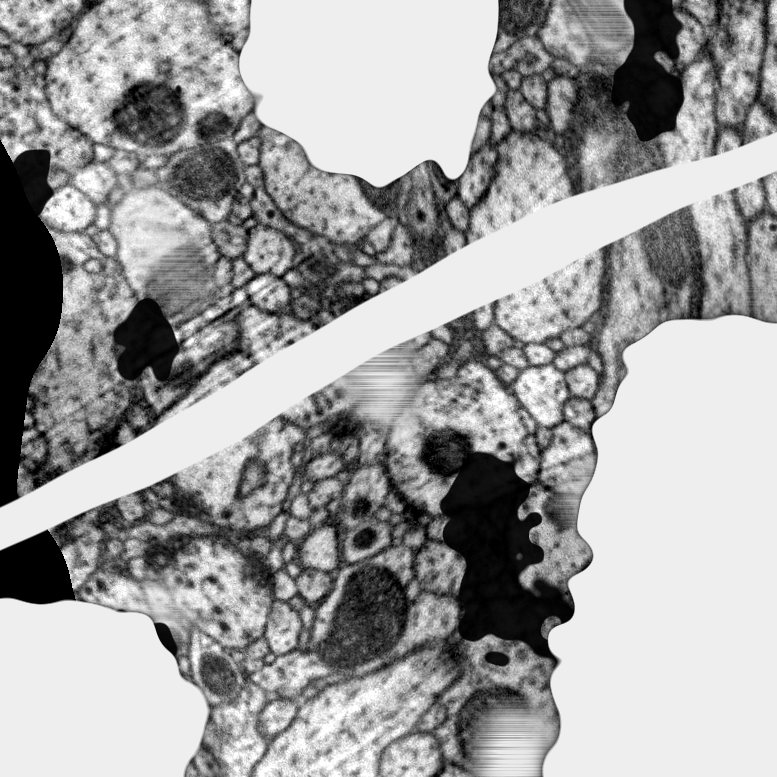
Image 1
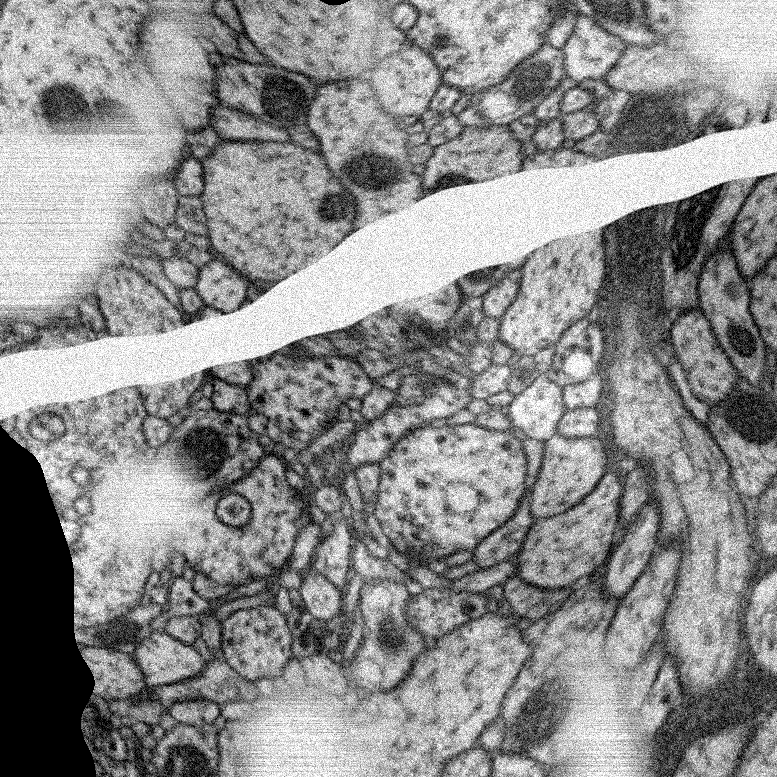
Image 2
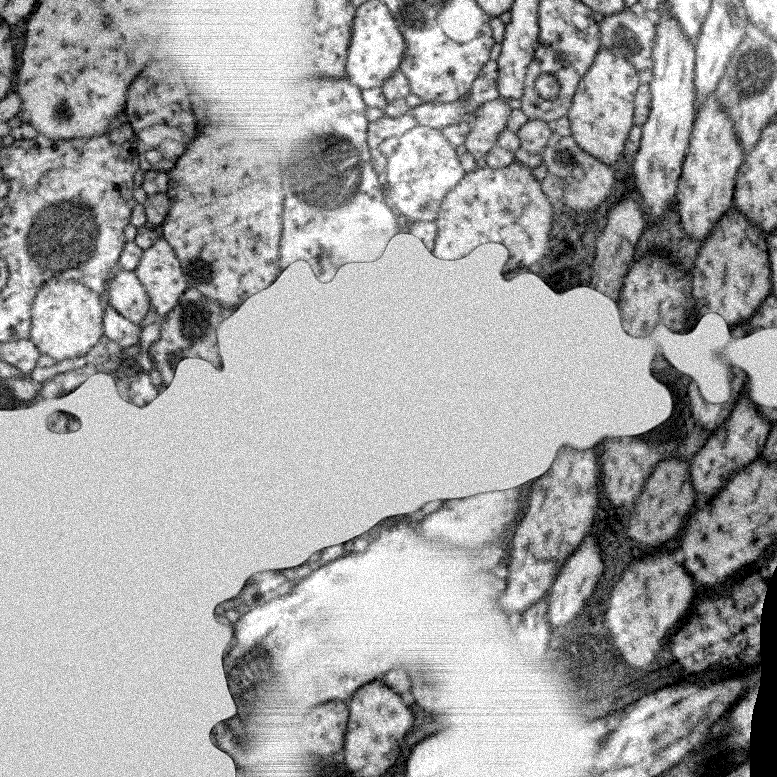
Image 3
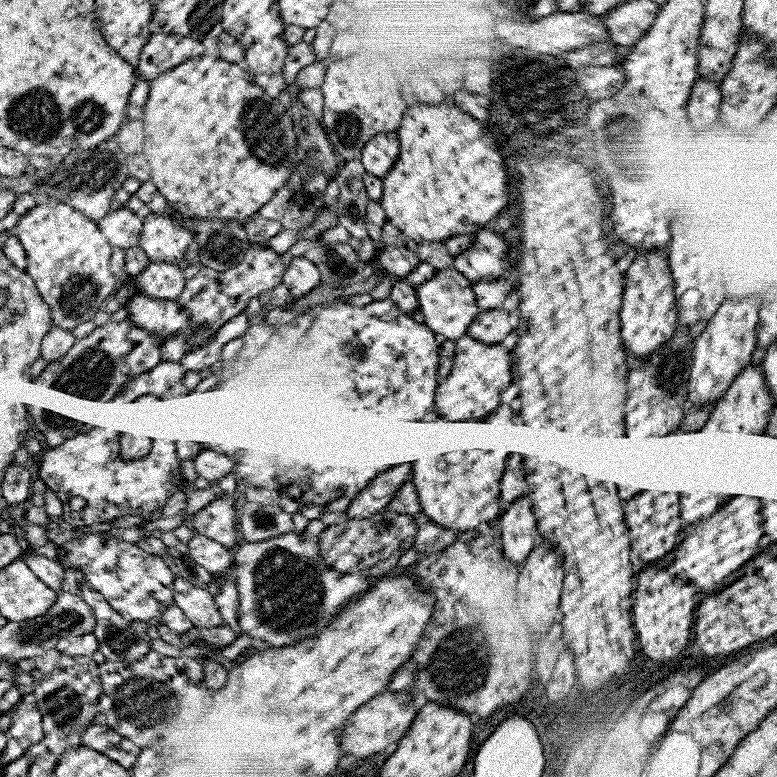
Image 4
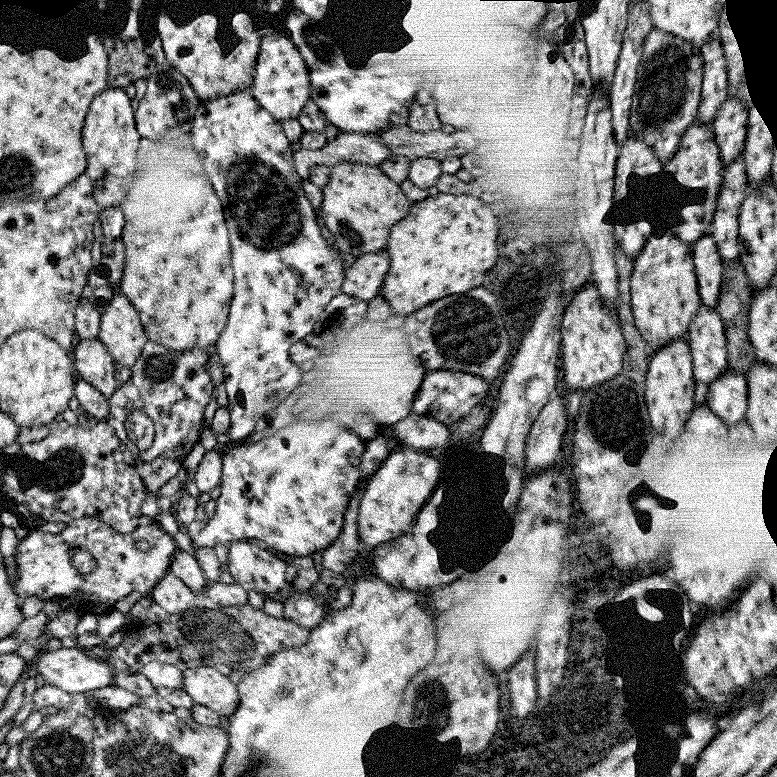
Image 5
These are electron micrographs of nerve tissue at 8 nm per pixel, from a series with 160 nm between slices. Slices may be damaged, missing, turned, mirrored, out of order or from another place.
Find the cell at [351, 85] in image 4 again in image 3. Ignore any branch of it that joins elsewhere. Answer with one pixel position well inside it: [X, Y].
[423, 171]

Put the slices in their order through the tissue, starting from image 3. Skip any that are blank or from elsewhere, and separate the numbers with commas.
3, 5, 2, 4, 1

